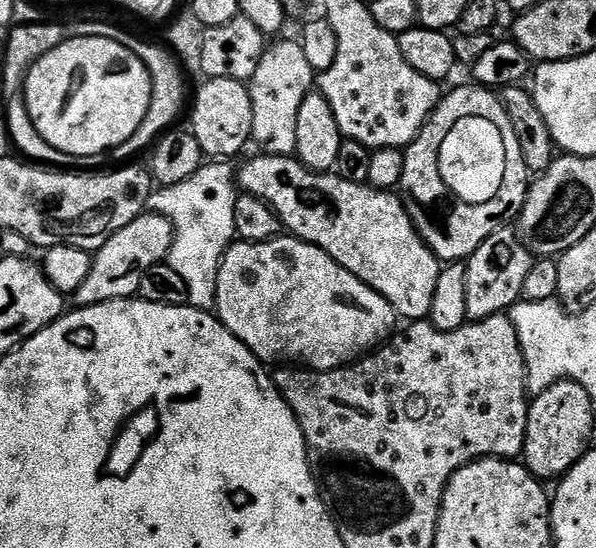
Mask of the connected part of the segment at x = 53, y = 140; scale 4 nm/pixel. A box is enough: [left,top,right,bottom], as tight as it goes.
[24,35,152,157]

